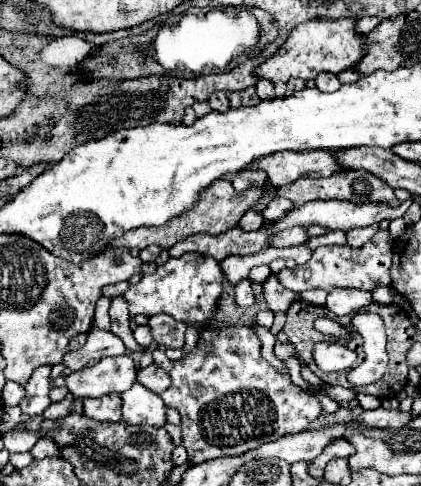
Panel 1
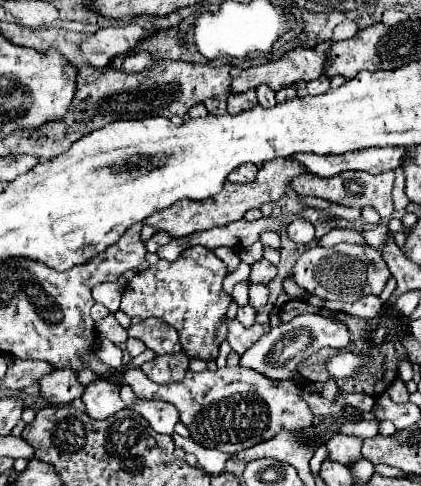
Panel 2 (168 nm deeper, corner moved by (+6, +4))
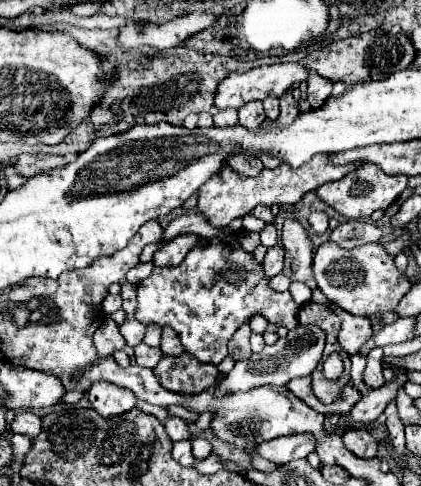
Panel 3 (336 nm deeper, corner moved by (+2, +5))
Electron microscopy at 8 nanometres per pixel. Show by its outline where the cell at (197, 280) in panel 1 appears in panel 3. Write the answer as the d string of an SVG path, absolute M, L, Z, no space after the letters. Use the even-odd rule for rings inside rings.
M212 241L208 245L196 245L190 249L186 259L178 267L154 267L154 271L136 285L138 291L138 309L136 309L136 319L144 325L156 323L160 327L172 327L184 349L194 355L196 359L204 363L214 363L218 365L226 355L228 355L228 341L236 333L236 329L244 323L248 323L254 315L262 315L268 323L282 325L286 329L296 329L298 327L298 305L292 299L288 291L278 293L270 289L266 273L262 273L262 263L254 259L252 253L244 249L232 249L220 241Z

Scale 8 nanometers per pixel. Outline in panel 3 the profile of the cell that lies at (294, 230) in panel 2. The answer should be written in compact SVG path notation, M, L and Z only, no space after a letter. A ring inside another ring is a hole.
M314 211L314 213L310 213L308 223L310 223L310 227L312 227L314 233L322 235L328 229L328 215L322 213L322 211Z

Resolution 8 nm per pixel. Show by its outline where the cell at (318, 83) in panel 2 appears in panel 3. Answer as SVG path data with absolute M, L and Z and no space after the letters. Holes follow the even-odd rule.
M310 73L306 83L308 83L308 97L306 97L306 101L310 103L310 107L316 109L318 105L324 105L324 101L332 93L332 83L326 81L324 77L318 77L318 73Z

